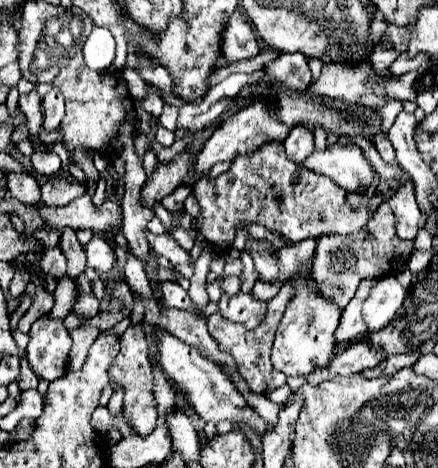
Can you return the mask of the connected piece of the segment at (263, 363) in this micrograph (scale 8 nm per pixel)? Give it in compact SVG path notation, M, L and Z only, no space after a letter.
M285 284L285 286L279 290L279 294L267 302L265 320L263 320L257 328L253 328L253 330L247 330L243 324L229 322L229 320L225 320L221 314L211 314L211 316L207 316L207 326L209 326L211 338L217 342L219 350L223 350L223 352L227 352L227 354L233 356L233 360L235 360L235 364L237 364L237 370L239 370L241 376L247 380L247 384L249 384L249 388L251 388L253 392L269 394L269 392L273 392L275 388L279 388L279 386L285 384L285 378L287 378L287 376L281 374L281 372L277 372L277 370L273 368L269 356L271 356L271 346L273 346L273 338L275 338L277 324L279 324L279 320L281 320L281 316L283 316L283 310L285 310L285 306L287 306L287 302L289 302L291 296L293 296L291 286Z

